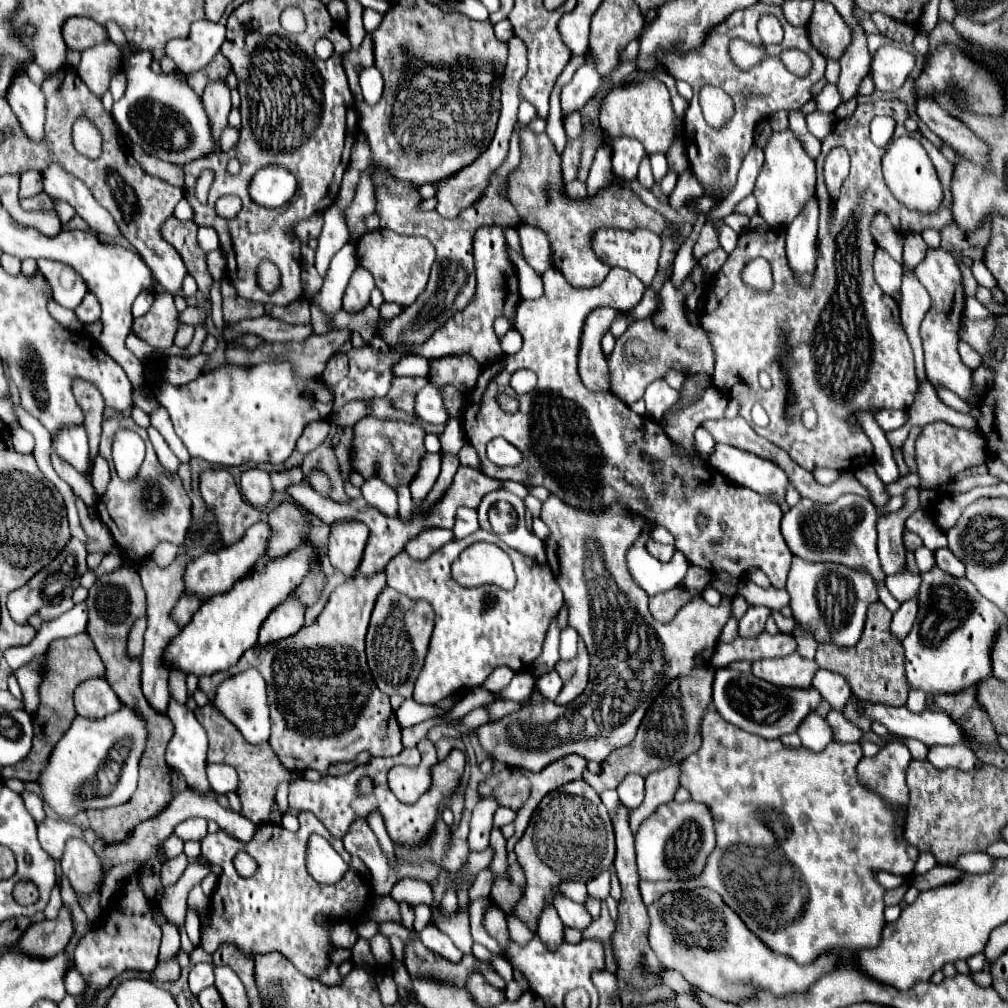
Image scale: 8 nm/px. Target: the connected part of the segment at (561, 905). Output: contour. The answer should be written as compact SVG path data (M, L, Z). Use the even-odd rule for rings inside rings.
M554 895L554 909L558 913L558 917L562 919L562 923L566 927L578 927L578 929L586 929L592 919L588 915L588 911L580 905L580 903L574 903L562 895Z

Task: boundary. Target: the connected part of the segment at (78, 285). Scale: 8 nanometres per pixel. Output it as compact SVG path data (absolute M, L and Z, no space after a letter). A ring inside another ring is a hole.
M40 259L38 269L50 283L52 297L58 305L68 307L68 309L76 309L80 305L80 301L84 299L88 289L86 289L84 279L80 279L80 275L76 271L72 271L72 267L64 265L64 263Z

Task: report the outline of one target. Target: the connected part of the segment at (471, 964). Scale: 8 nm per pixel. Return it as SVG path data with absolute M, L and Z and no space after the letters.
M414 929L410 933L410 941L404 945L404 965L412 975L436 975L436 979L456 979L456 983L466 983L472 973L482 973L492 987L500 989L502 993L506 991L504 979L494 971L488 961L480 961L474 955L466 955L460 963L452 963L442 955L436 955L434 951L426 949Z

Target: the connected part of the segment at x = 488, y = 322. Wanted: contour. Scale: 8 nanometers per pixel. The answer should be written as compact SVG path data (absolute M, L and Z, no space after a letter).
M480 227L472 239L472 255L474 255L474 269L476 269L476 299L470 303L468 311L456 313L452 319L446 321L444 327L436 329L434 335L424 343L424 347L396 347L398 351L414 351L426 359L442 359L450 355L470 355L480 365L492 363L492 359L502 357L502 349L498 337L492 329L492 323L498 315L508 315L512 321L516 303L520 301L518 295L518 275L516 267L508 259L508 245L504 239L504 227Z

